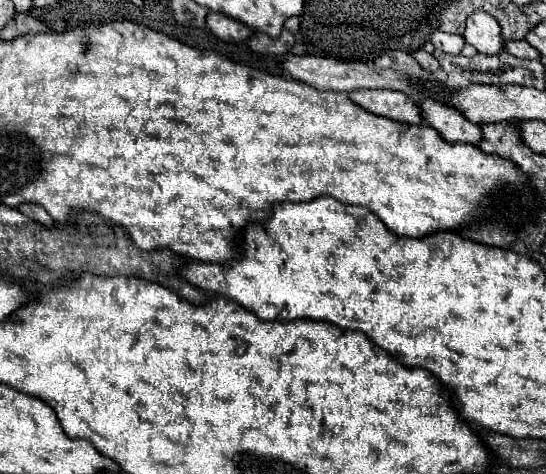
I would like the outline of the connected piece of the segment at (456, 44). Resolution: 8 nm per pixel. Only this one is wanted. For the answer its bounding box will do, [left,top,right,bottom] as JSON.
[430,31,464,53]

